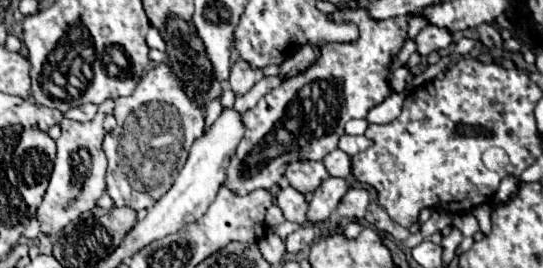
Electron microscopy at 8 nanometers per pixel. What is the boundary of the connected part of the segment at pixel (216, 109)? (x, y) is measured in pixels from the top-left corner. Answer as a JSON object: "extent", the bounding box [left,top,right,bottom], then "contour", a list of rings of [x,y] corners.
{"extent":[205,100,221,132],"contour":[[[219,100],[217,102],[209,102],[209,106],[207,106],[207,116],[205,116],[205,132],[209,132],[209,128],[213,126],[213,122],[219,118],[219,114],[221,114],[221,104],[219,104]]]}

